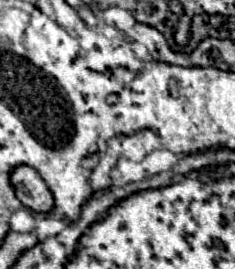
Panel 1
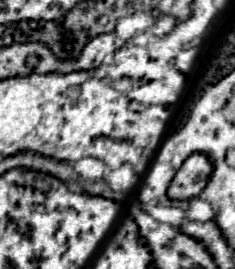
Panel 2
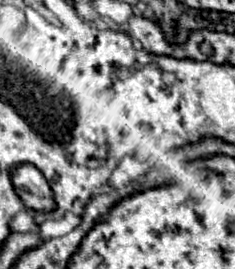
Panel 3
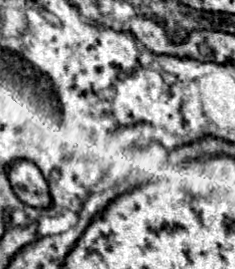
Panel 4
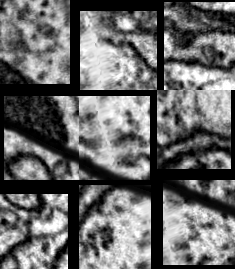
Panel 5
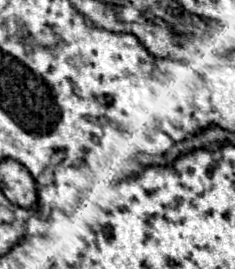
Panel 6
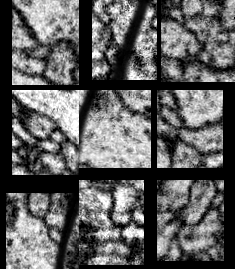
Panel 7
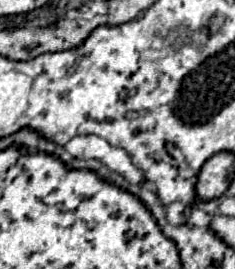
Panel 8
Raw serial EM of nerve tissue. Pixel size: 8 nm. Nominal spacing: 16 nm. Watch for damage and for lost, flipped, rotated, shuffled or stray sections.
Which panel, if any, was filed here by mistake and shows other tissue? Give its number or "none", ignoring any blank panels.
7

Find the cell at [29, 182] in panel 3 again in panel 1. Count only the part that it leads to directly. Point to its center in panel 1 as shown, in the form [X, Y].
[27, 183]

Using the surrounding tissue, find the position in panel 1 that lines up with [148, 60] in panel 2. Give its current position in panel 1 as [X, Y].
[101, 50]

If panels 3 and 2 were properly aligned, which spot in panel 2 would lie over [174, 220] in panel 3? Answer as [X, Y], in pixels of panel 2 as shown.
[82, 227]

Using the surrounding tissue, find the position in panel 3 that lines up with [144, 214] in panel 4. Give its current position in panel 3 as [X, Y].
[145, 216]

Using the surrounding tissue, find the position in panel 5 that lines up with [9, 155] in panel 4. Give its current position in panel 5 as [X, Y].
[14, 152]

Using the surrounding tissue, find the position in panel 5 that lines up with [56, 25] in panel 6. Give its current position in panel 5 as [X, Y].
[49, 29]

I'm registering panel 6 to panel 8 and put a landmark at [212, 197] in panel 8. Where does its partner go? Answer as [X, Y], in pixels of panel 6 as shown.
[18, 202]

